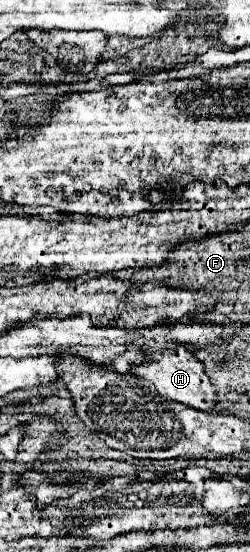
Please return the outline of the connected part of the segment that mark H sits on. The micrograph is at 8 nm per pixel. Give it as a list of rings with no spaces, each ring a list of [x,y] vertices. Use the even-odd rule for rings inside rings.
[[[177,346],[177,348],[169,348],[163,350],[163,354],[159,354],[157,360],[151,360],[149,364],[141,364],[135,368],[135,374],[153,382],[157,392],[167,398],[167,400],[175,400],[181,404],[187,404],[195,410],[203,410],[203,412],[215,412],[217,406],[217,392],[215,386],[211,384],[209,376],[203,370],[203,364],[185,348],[185,346]]]

